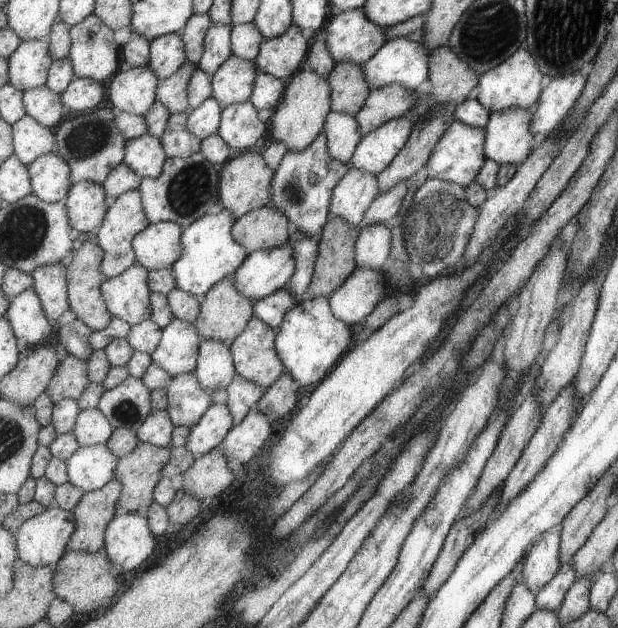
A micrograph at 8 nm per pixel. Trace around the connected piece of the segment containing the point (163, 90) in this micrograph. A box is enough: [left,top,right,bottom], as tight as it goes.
[157,62,200,114]

